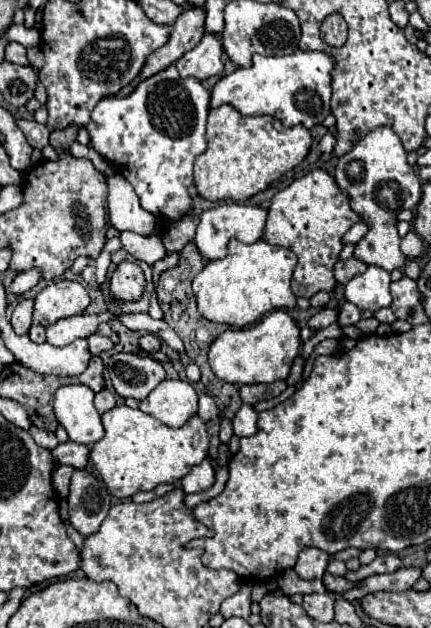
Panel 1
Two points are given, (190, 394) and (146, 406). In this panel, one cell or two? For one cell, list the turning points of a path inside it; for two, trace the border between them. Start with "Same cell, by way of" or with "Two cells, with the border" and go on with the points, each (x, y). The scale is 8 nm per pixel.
Same cell, by way of (159, 395), (149, 409)

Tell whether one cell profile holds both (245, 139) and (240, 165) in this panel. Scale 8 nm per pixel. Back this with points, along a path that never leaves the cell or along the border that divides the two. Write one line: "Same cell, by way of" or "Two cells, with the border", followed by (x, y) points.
Same cell, by way of (240, 154)

